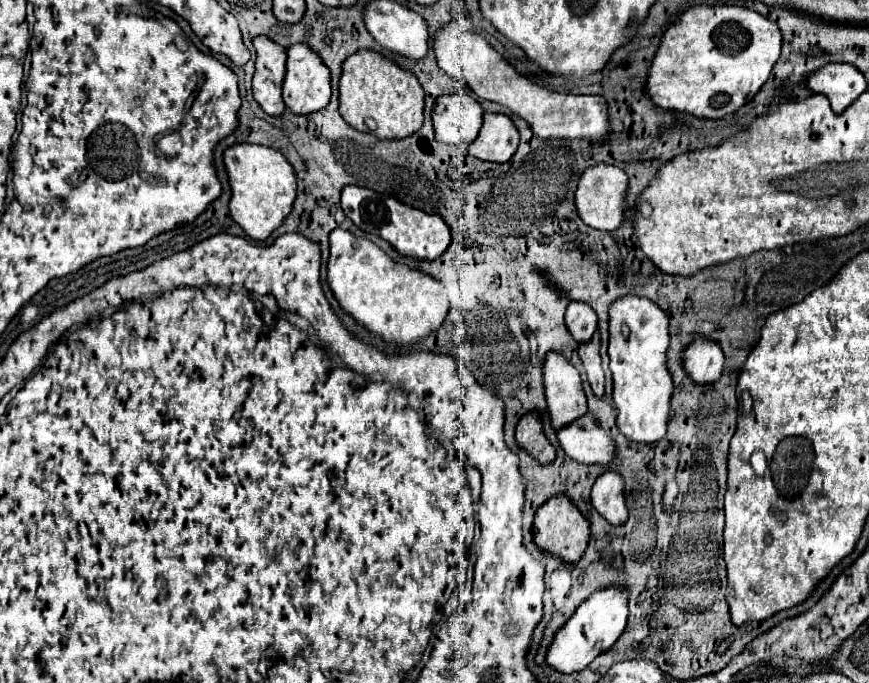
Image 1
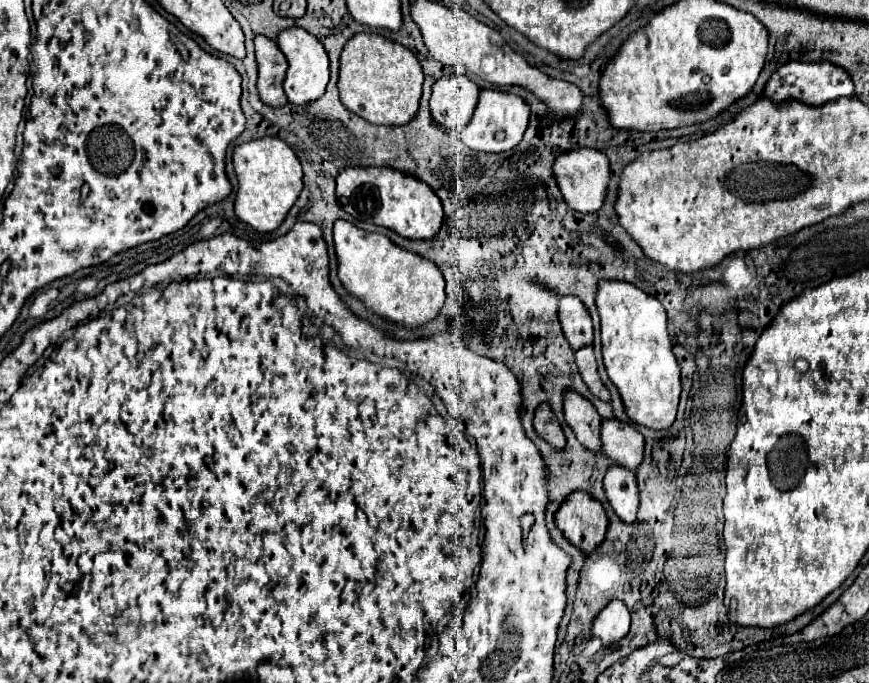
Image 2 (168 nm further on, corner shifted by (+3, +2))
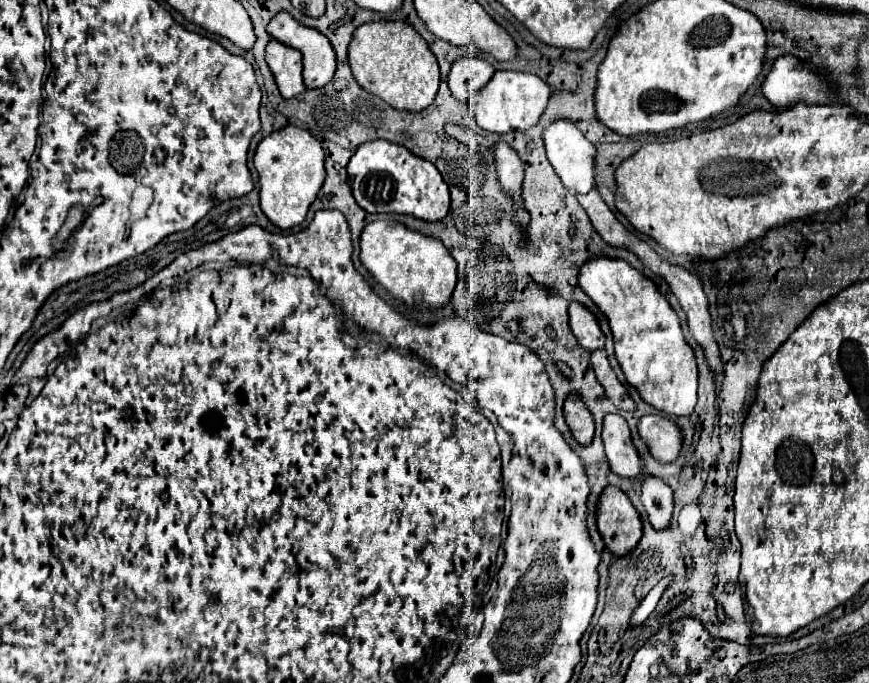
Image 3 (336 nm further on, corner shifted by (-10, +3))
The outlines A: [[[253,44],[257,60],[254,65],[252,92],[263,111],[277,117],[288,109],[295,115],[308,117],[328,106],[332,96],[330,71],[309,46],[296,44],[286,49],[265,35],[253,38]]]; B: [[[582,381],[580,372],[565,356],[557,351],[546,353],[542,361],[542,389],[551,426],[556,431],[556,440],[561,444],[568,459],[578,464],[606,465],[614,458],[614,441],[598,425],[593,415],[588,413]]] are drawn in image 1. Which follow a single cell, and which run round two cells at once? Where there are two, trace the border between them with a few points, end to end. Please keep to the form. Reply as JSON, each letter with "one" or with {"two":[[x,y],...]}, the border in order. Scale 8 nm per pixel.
{"A":{"two":[[287,49],[284,78],[281,84],[282,101],[286,108]]},"B":{"two":[[587,413],[585,412],[555,430]]}}

